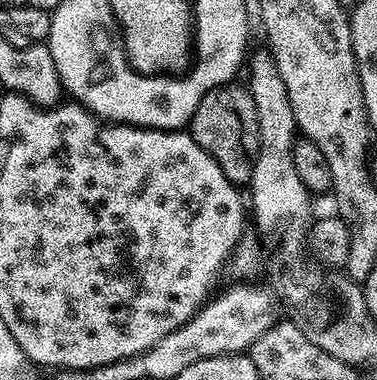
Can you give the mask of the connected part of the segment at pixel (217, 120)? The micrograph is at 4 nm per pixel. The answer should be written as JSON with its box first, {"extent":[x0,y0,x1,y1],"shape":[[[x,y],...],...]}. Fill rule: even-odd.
{"extent":[190,82,260,186],"shape":[[[229,82],[223,88],[215,88],[198,102],[198,110],[194,110],[190,135],[214,162],[226,174],[226,178],[234,185],[248,186],[252,183],[254,162],[260,149],[258,134],[258,114],[254,106],[254,98],[248,93],[247,87],[235,88],[235,83]]]}

